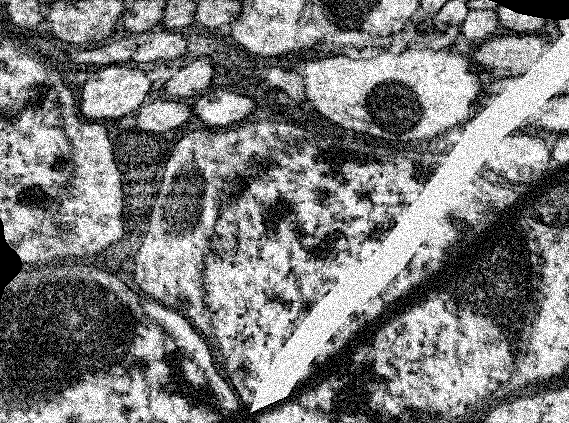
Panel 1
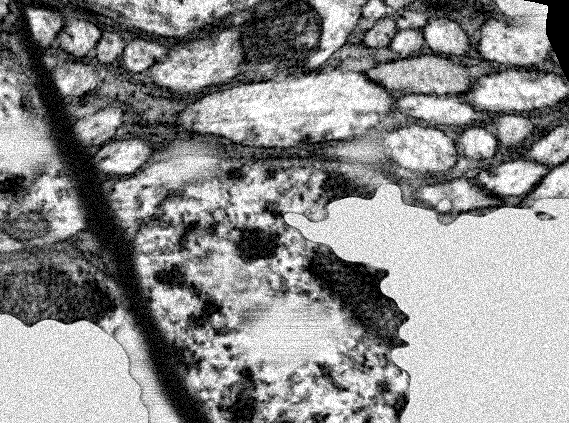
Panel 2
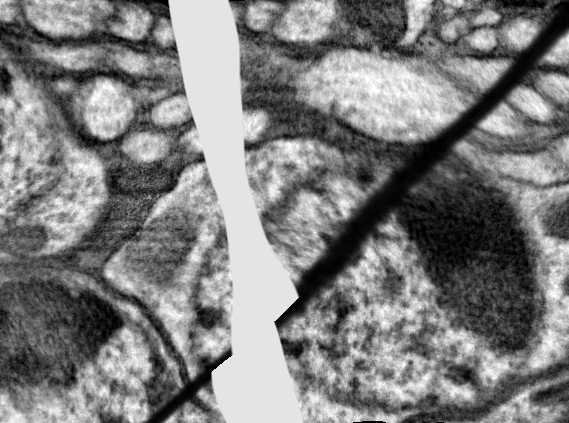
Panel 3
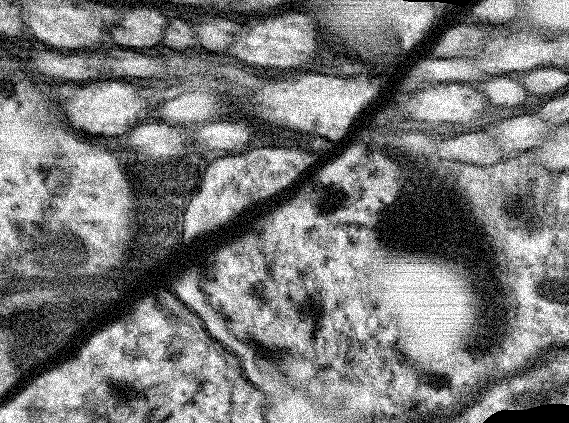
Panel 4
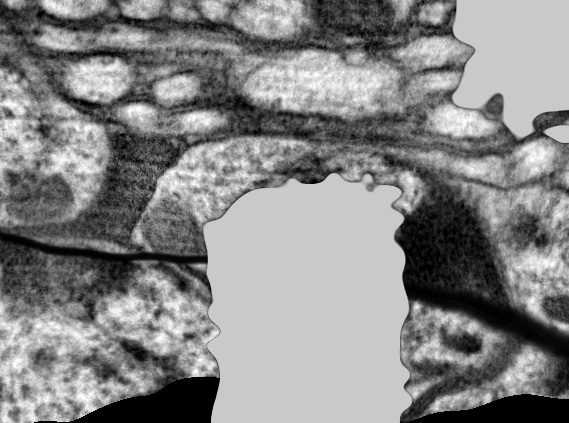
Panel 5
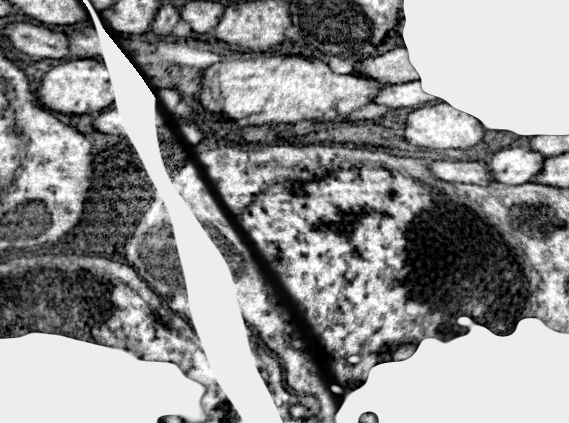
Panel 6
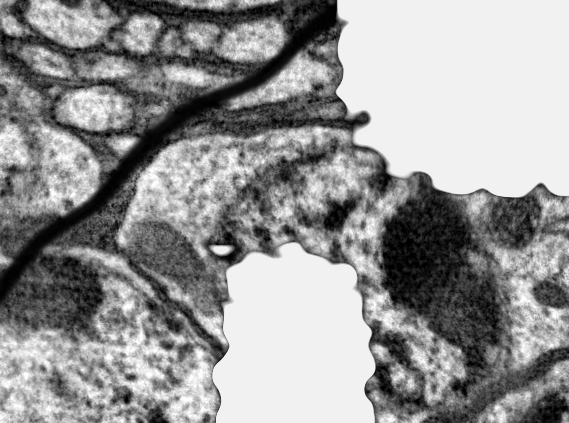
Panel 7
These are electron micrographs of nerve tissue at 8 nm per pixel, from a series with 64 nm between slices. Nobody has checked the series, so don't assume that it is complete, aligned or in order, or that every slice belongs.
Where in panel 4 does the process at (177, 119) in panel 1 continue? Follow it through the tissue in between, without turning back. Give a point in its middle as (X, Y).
(161, 139)

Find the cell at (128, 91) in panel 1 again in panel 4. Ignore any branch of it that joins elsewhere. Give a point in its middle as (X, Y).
(105, 108)

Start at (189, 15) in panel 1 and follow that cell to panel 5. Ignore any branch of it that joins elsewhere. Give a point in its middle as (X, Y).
(181, 4)

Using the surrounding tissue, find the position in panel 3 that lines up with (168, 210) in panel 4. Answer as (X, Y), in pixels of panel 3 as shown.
(135, 203)

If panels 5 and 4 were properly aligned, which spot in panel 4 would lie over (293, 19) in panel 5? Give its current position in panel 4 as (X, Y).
(290, 45)

